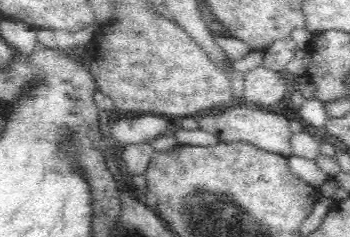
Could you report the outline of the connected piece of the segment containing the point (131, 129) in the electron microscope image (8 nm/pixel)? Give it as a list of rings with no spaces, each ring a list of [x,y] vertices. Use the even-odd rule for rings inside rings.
[[[142,114],[132,120],[114,120],[110,124],[112,136],[116,140],[116,146],[140,146],[140,144],[152,144],[162,136],[168,136],[174,126],[168,124],[170,118],[154,116],[154,114]]]

